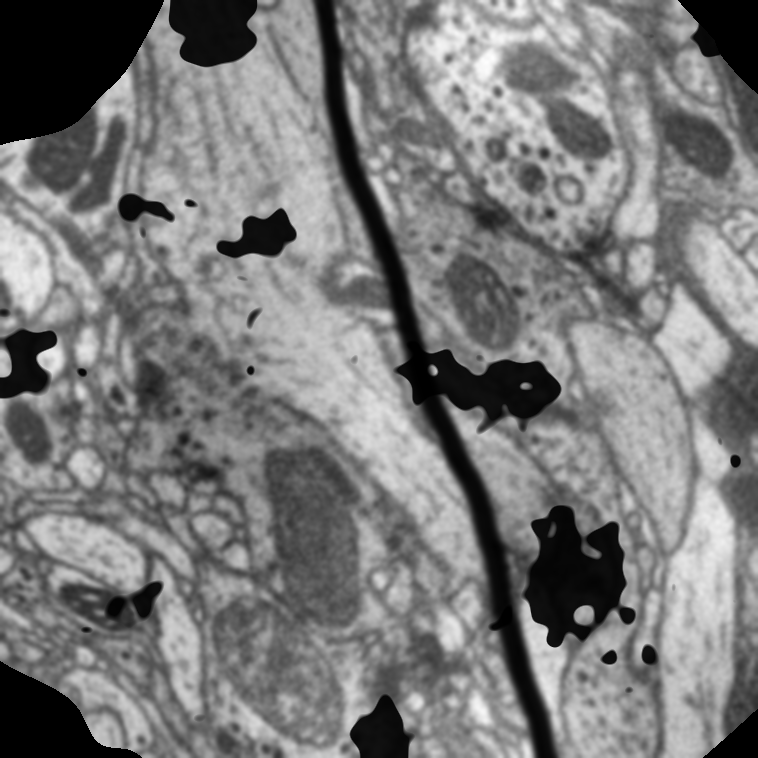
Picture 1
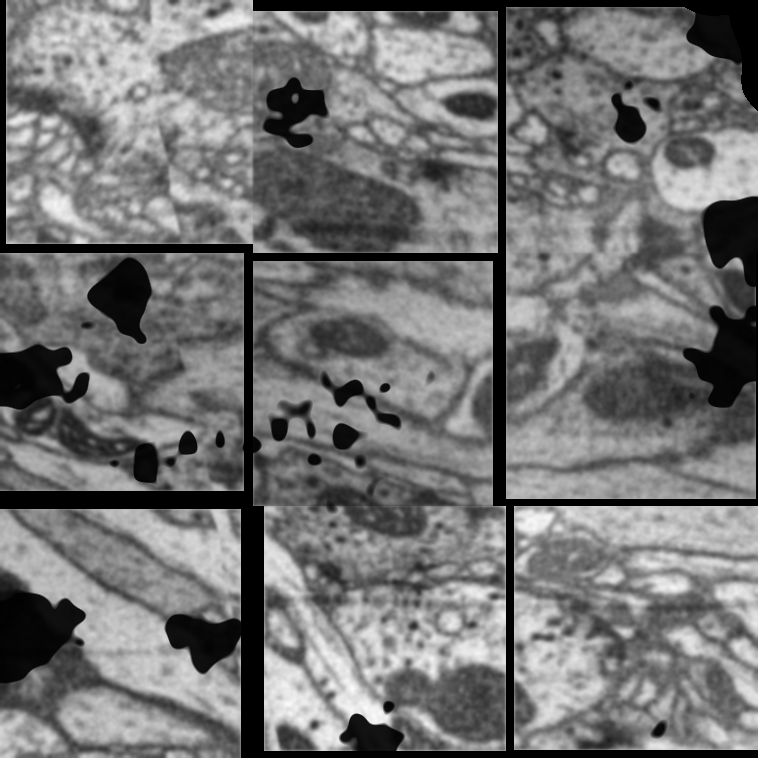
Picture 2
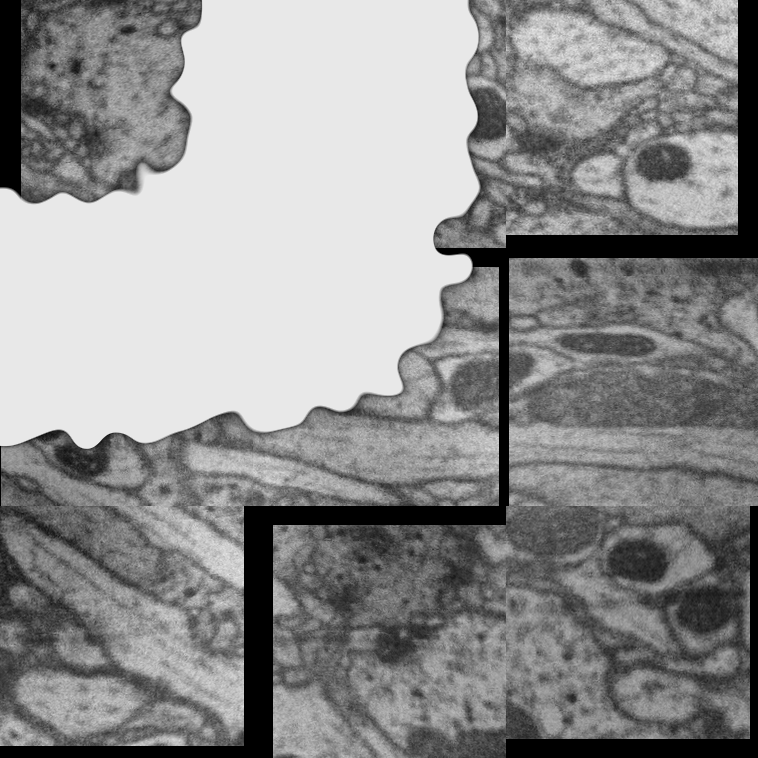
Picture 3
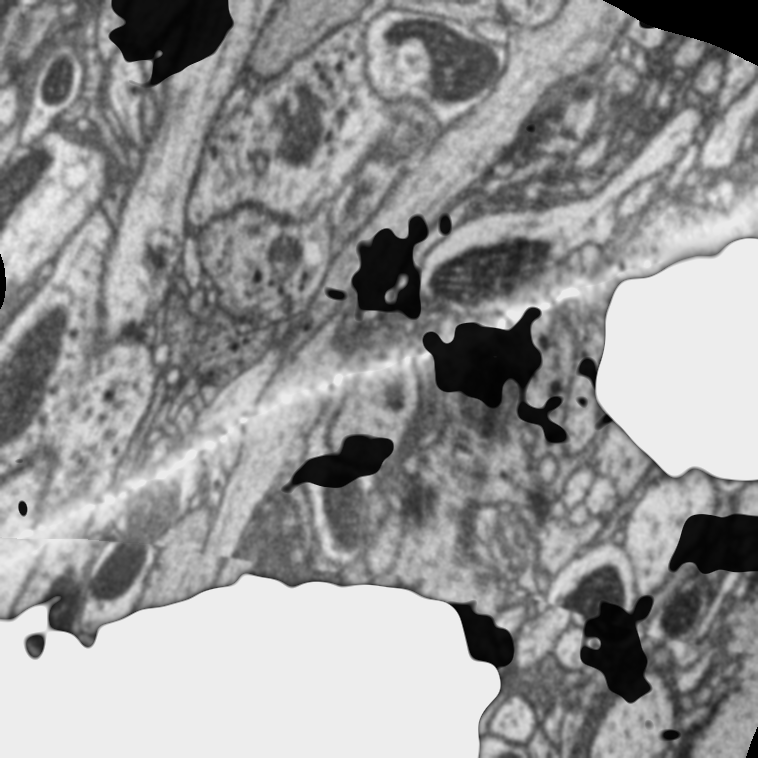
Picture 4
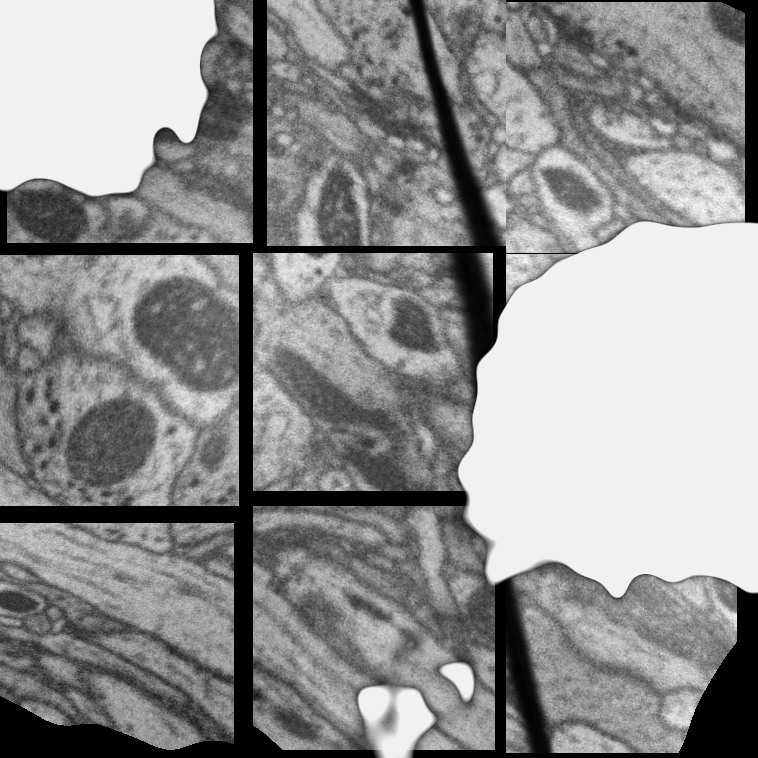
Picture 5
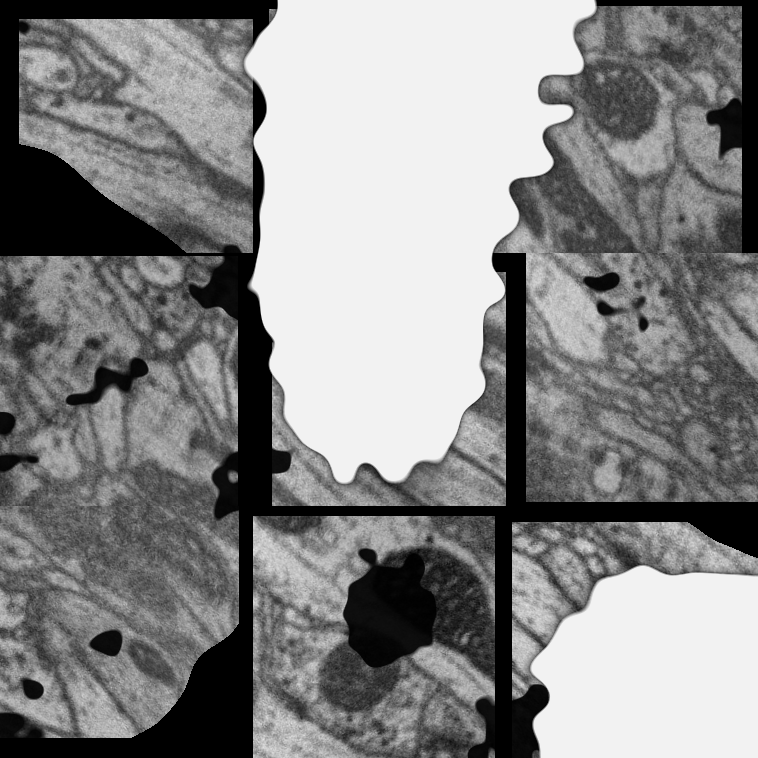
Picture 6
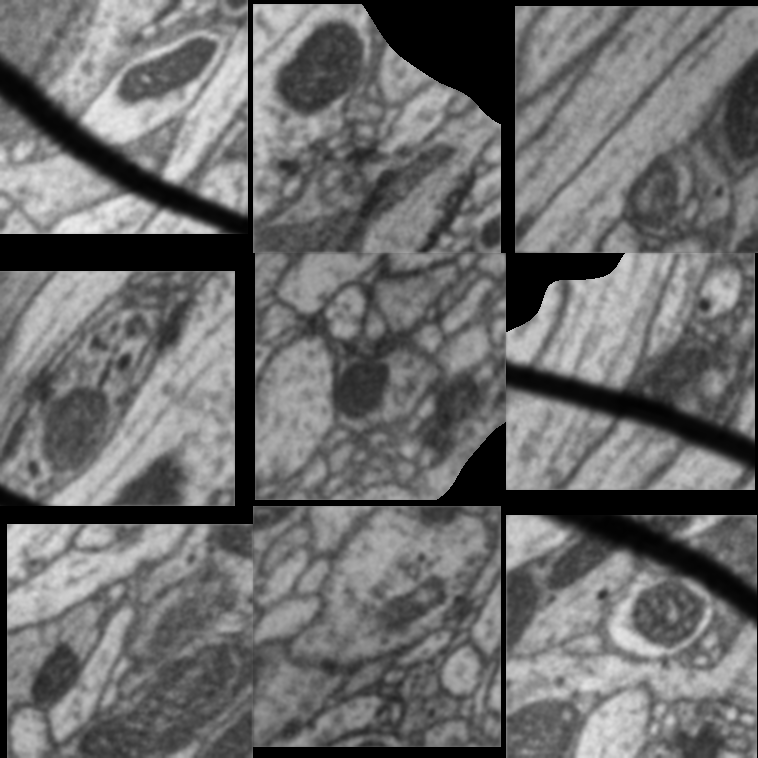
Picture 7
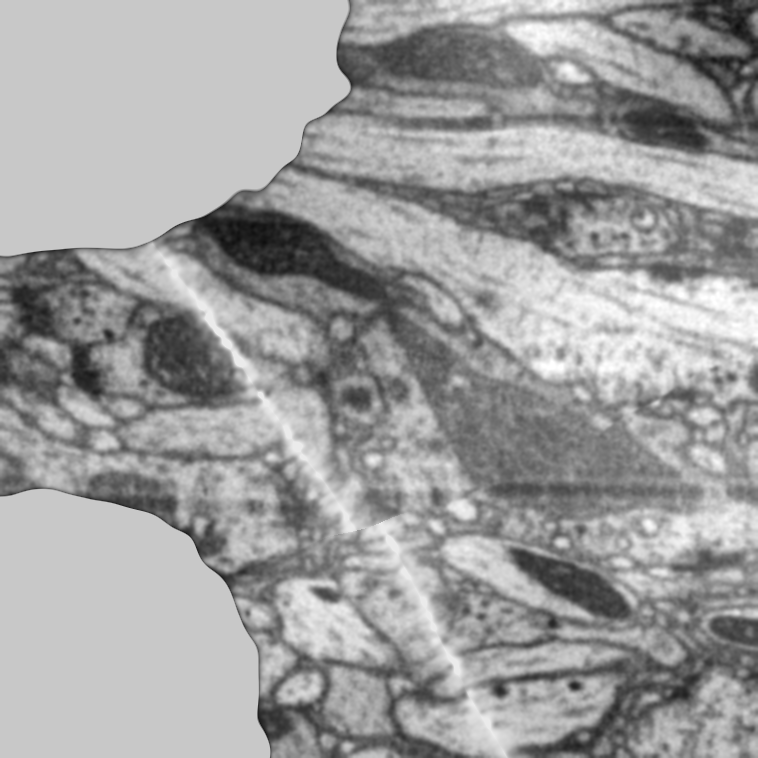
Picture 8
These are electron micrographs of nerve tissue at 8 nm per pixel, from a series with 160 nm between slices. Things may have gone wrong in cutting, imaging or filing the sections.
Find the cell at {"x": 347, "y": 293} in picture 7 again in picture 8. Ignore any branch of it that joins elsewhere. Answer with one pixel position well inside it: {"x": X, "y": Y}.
{"x": 302, "y": 686}

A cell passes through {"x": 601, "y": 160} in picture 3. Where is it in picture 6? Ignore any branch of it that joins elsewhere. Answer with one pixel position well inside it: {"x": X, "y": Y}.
{"x": 203, "y": 358}

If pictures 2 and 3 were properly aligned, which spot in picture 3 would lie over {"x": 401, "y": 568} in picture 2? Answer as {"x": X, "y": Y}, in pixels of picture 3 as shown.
{"x": 408, "y": 605}

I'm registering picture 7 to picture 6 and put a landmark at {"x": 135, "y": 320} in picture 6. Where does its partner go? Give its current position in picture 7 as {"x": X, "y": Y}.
{"x": 419, "y": 632}

